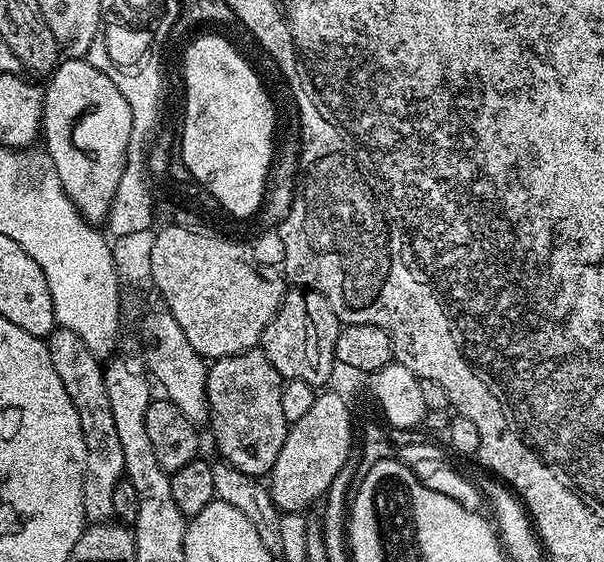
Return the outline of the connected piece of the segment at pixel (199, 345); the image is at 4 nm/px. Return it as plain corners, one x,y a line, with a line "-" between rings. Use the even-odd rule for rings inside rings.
156,238
151,252
151,283
161,295
160,303
168,308
187,342
206,361
221,360
260,345
263,330
281,309
287,291
286,277
280,271
266,275
253,260
252,251
233,240
217,242
217,256
169,254
165,238
-
189,258
195,258
195,262

